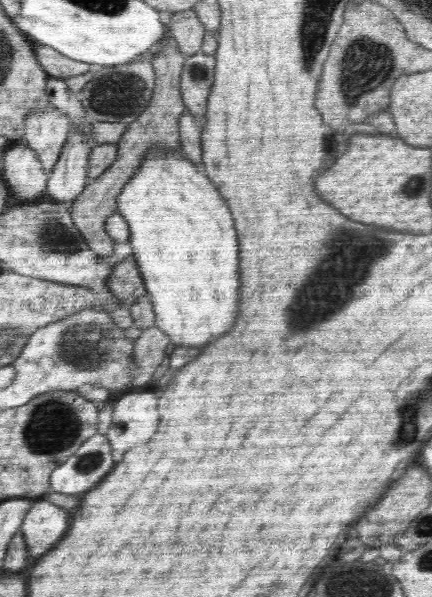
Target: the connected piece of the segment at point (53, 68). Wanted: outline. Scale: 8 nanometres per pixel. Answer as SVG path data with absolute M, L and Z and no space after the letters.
M29 39L34 55L41 65L42 70L50 77L67 79L73 76L81 76L94 70L94 67L87 62L73 60L55 49L46 45L39 45Z

